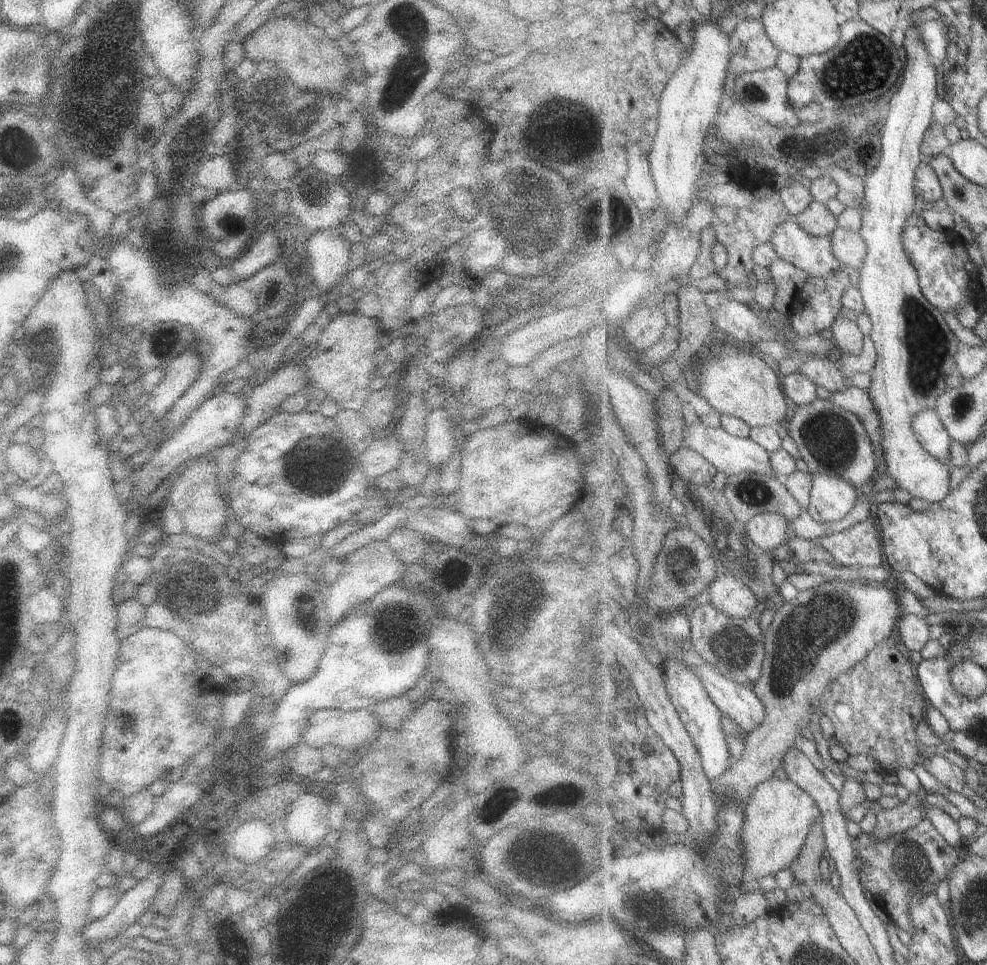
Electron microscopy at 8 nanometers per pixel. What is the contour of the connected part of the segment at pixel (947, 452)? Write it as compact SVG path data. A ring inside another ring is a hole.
M932 409L919 412L914 417L913 425L917 437L931 453L943 463L954 466L951 460L953 436L938 412Z

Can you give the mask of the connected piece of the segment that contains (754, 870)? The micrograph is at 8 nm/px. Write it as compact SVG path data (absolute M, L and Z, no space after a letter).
M776 776L762 783L744 805L746 820L741 832L747 859L744 878L748 880L748 886L754 887L765 876L775 876L780 870L791 868L801 857L813 824L822 819L823 814L810 792L790 778L782 780Z

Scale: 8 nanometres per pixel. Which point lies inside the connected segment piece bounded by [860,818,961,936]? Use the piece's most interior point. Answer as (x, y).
(914, 865)

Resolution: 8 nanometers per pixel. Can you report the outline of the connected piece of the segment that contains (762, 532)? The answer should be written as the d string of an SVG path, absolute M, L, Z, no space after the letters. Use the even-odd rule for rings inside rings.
M764 513L745 524L746 534L757 546L770 552L787 542L790 521L781 514Z

